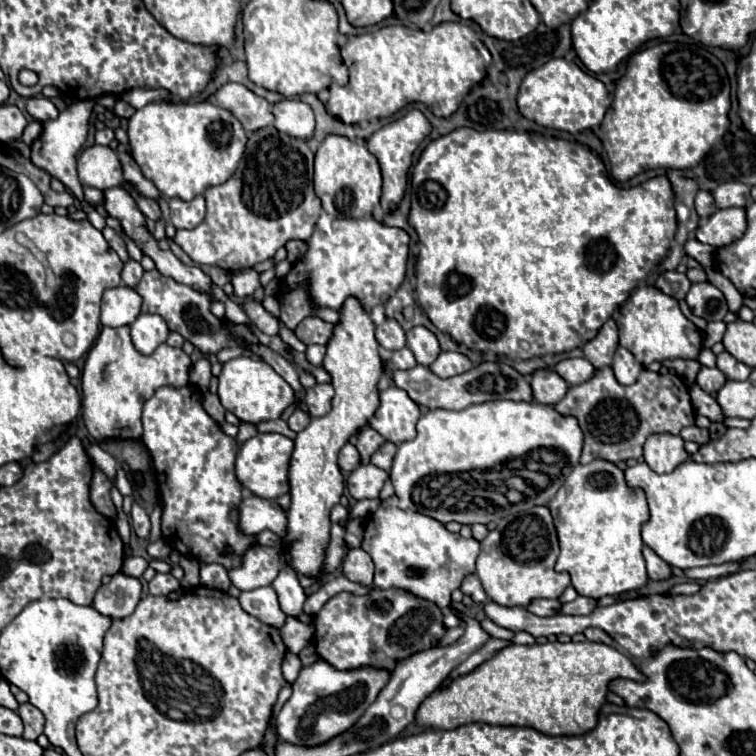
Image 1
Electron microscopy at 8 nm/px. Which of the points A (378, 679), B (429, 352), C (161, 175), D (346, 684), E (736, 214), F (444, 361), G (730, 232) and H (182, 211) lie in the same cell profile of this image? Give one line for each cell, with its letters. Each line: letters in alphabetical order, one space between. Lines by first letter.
A D
B
C
E G
F
H

